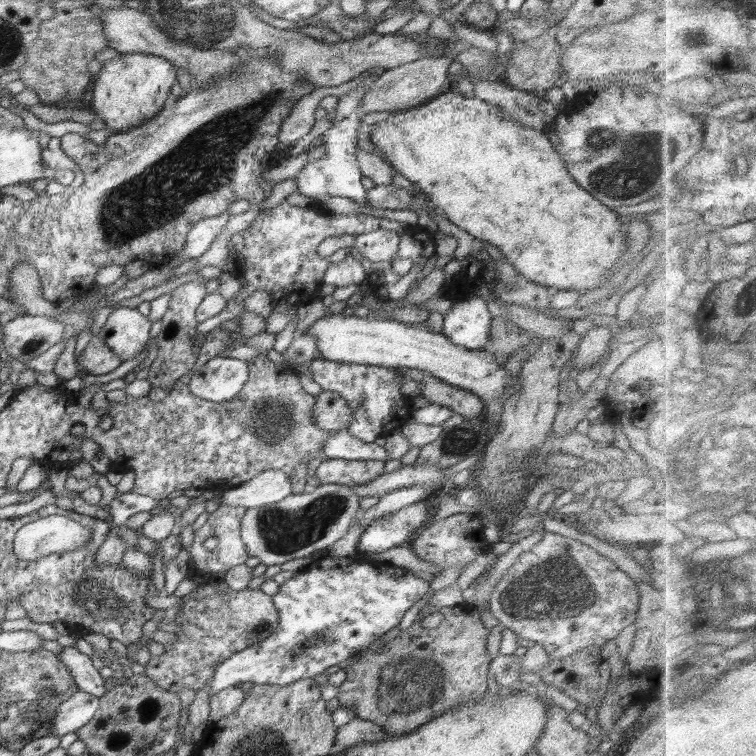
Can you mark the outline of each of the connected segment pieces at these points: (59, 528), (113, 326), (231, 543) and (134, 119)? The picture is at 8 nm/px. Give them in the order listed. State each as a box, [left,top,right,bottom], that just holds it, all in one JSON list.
[[12,514,92,562],[96,307,150,362],[188,506,249,575],[91,53,177,130]]

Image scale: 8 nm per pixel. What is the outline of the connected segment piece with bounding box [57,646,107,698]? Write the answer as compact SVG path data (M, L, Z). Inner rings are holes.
M63 646L62 651L57 655L62 664L70 670L72 678L76 680L76 686L83 694L90 694L102 697L106 693L104 677L92 665L92 659L80 653L76 647Z

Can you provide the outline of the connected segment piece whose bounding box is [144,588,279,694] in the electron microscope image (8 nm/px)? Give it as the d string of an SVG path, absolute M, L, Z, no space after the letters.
M215 588L210 592L210 596L202 597L199 600L195 598L187 599L182 603L179 612L176 614L176 625L181 627L176 642L166 644L165 652L160 656L151 656L145 665L145 675L158 687L165 691L172 691L178 694L184 688L198 690L204 686L204 683L211 679L216 666L224 662L233 654L242 652L242 650L254 645L256 642L266 640L279 624L278 610L273 603L272 597L265 594L260 588L246 588L240 591L223 593Z

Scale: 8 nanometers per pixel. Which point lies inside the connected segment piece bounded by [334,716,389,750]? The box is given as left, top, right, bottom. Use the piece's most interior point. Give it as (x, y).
(358, 730)

